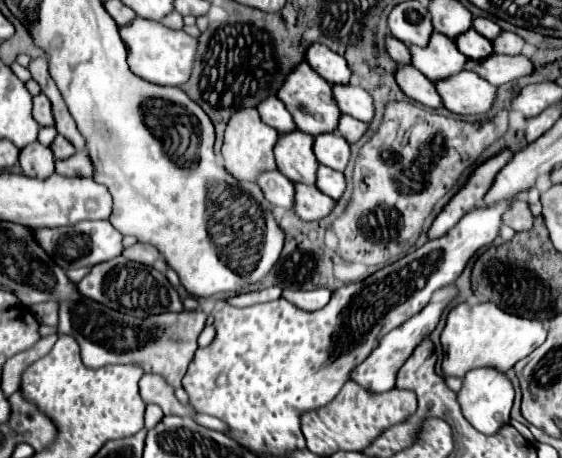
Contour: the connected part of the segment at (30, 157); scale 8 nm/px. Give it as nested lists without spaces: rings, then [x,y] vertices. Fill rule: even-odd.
[[[41,143],[27,145],[19,155],[19,167],[27,177],[45,179],[55,173],[53,151]]]

